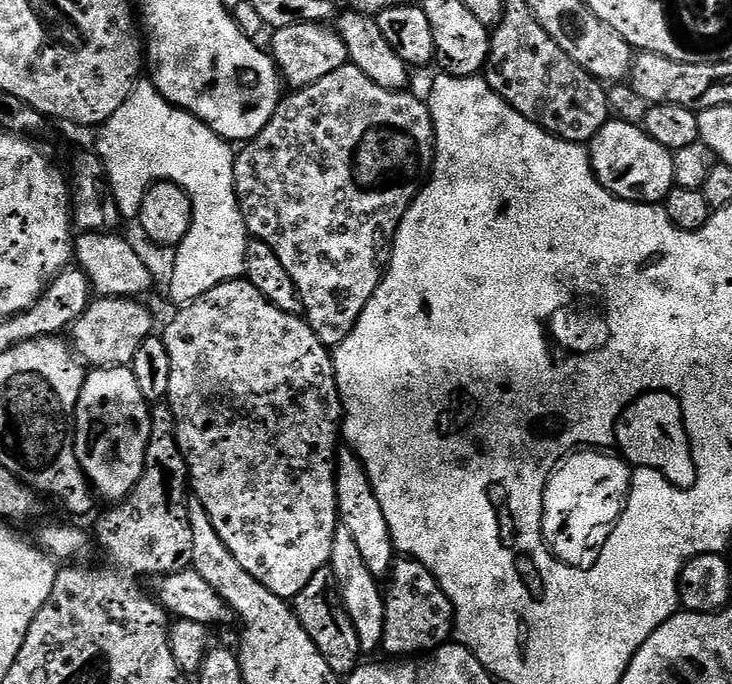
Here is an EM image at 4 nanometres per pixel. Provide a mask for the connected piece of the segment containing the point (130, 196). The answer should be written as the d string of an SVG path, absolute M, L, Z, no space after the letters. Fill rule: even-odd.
M150 82L137 83L130 98L114 110L99 132L100 141L94 145L94 151L106 166L114 198L118 198L118 210L125 221L135 221L139 217L142 198L146 198L150 186L159 180L169 180L182 186L192 199L192 225L184 241L175 249L176 261L172 264L172 281L168 284L168 296L176 306L202 298L202 294L206 294L206 290L214 290L214 286L241 279L246 273L246 250L250 237L236 197L233 145L207 128L197 116L183 112L169 102Z

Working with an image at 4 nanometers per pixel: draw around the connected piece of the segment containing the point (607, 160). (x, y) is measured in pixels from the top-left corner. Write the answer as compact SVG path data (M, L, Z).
M609 119L590 141L590 155L598 182L611 196L635 204L663 205L676 187L672 151L654 142L654 138L650 138L641 125Z

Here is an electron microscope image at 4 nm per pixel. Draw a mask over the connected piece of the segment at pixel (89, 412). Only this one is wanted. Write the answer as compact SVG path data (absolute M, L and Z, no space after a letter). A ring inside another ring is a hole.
M131 367L98 368L89 371L84 377L82 394L76 407L76 435L82 445L80 464L91 485L104 496L108 502L127 500L138 486L144 469L147 468L146 454L148 443L152 441L152 413L138 386L138 378L134 378Z

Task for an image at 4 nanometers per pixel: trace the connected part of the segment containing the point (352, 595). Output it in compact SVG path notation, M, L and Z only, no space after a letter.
M343 526L337 527L334 534L332 559L330 567L334 576L338 578L338 590L342 594L342 602L346 606L346 614L350 614L350 622L354 622L354 634L358 634L358 646L361 653L380 652L384 635L386 634L386 606L384 605L385 593L382 591L381 581L370 574L358 545L354 542L354 534Z

